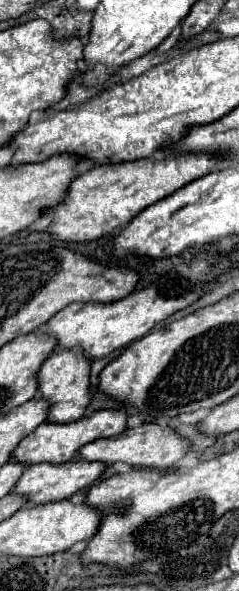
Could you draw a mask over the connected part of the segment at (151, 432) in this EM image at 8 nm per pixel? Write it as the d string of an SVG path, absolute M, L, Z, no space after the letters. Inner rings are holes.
M141 424L137 428L121 432L117 436L95 440L95 442L83 446L77 452L77 458L87 460L87 462L103 462L107 466L111 466L115 462L125 462L133 468L159 468L159 470L165 470L165 468L175 466L175 462L179 462L187 454L187 450L189 450L189 442L179 438L175 434L175 430L161 428L157 424Z

